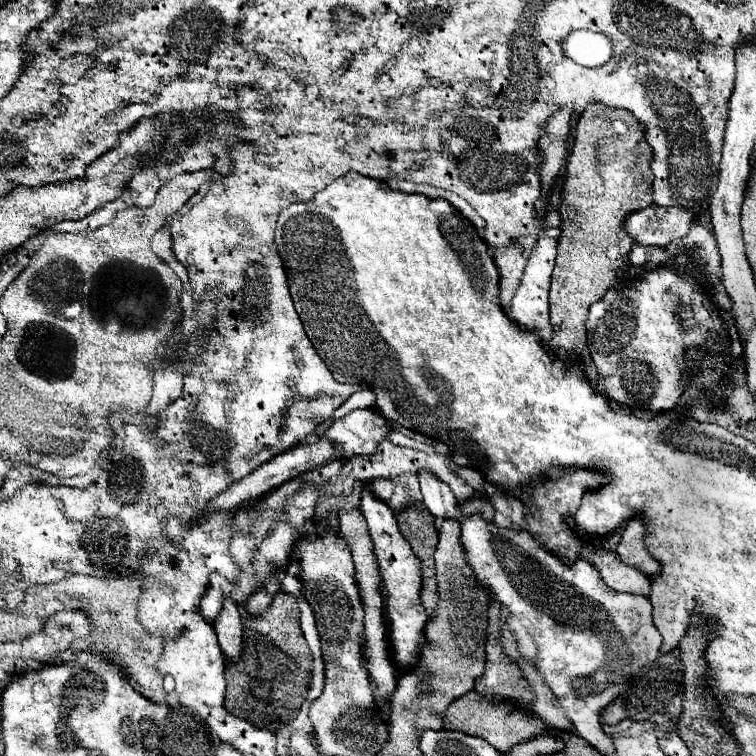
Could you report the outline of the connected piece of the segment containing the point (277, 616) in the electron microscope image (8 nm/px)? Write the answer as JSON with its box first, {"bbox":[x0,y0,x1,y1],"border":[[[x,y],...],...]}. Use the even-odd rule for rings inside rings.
{"bbox":[225,592,313,732],"border":[[[277,592],[271,606],[265,608],[259,616],[243,618],[243,650],[239,654],[239,660],[225,662],[225,708],[233,716],[245,718],[255,726],[277,732],[277,728],[287,724],[293,714],[299,712],[309,686],[311,666],[313,658],[299,628],[297,598],[285,592]]]}

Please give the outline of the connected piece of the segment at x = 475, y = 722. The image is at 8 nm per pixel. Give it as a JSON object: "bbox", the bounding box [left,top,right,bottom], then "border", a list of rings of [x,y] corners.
{"bbox":[443,690,551,752],"border":[[[471,690],[449,704],[443,716],[443,728],[479,736],[487,740],[491,746],[495,746],[499,752],[509,752],[515,744],[521,744],[523,740],[531,740],[535,732],[543,732],[543,728],[551,728],[551,726],[543,726],[543,722],[537,716],[527,716],[523,710],[517,710],[497,698],[479,698],[479,694]]]}

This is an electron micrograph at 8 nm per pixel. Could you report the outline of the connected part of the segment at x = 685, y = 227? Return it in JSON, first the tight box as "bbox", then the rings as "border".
{"bbox":[625,206,697,246],"border":[[[649,206],[631,214],[625,220],[627,234],[635,238],[635,242],[645,246],[661,246],[687,236],[689,228],[697,220],[695,212],[685,208],[663,208],[663,206]]]}

